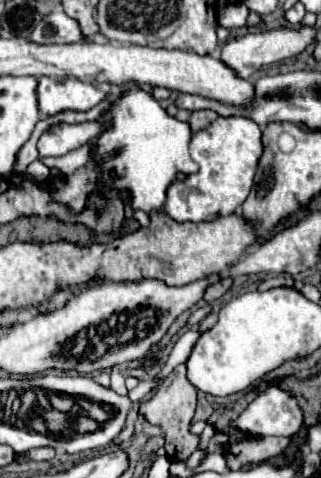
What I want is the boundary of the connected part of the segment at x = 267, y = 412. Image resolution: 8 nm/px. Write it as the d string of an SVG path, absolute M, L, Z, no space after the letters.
M270 384L232 426L252 436L294 436L304 428L304 418L300 418L298 400Z

